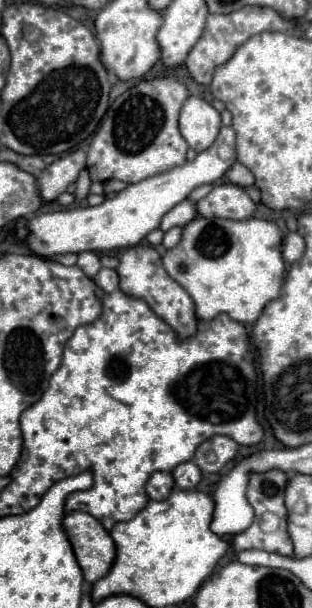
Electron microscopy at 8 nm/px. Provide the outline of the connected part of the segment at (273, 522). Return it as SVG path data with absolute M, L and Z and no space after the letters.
M271 469L263 473L251 473L247 485L247 499L255 509L255 521L243 533L233 537L233 547L237 551L243 549L263 549L271 553L279 553L283 557L293 557L293 541L287 533L287 509L283 503L283 493L287 485L287 473L281 469Z

